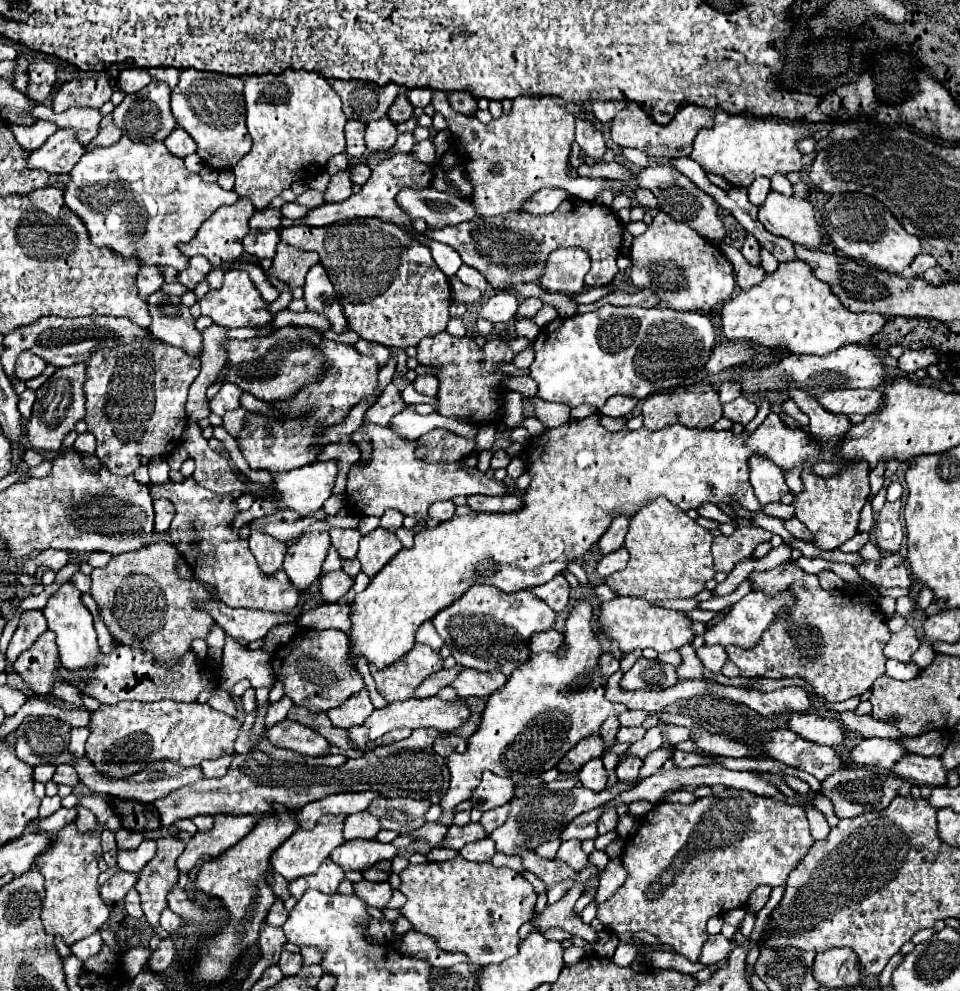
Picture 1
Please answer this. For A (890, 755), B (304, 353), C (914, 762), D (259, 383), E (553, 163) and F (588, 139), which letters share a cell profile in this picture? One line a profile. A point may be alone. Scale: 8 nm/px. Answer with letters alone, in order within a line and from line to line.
A
B D
C
E
F

